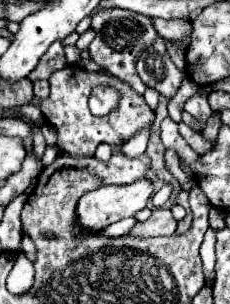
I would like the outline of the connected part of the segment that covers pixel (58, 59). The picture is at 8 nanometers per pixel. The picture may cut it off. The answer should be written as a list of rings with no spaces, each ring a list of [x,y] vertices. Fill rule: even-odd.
[[[57,42],[57,44],[53,44],[53,46],[45,52],[45,56],[39,60],[37,68],[29,74],[29,80],[35,82],[35,80],[49,78],[53,72],[65,68],[65,64],[67,64],[67,62],[65,62],[65,50],[63,50],[61,42]]]

